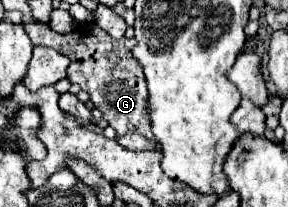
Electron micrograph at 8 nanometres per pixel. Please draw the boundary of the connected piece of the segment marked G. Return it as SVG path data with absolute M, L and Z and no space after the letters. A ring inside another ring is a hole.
M26 24L24 28L34 46L54 48L70 58L68 80L90 94L92 104L102 112L102 118L108 122L108 126L116 130L118 136L128 132L140 132L146 138L156 140L150 130L150 116L146 112L148 88L144 72L132 56L132 48L136 46L134 40L114 40L96 24L80 26L70 34L58 34L44 24Z

